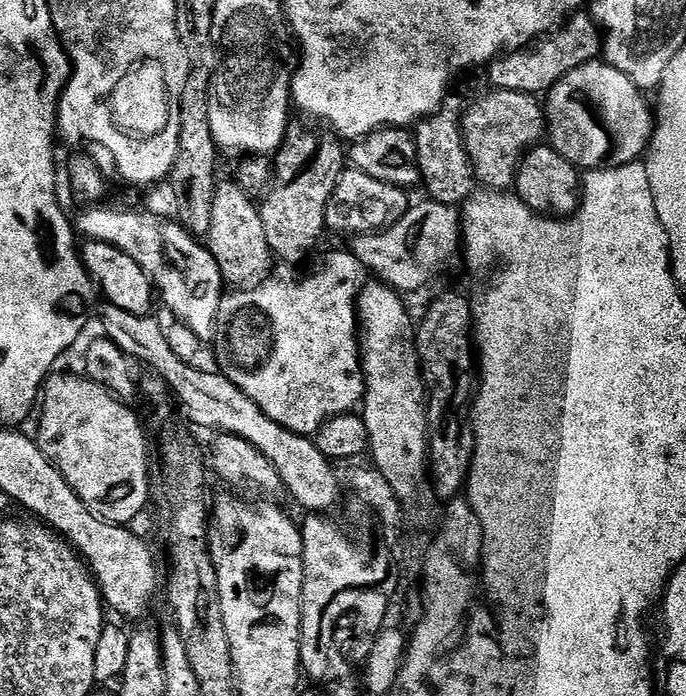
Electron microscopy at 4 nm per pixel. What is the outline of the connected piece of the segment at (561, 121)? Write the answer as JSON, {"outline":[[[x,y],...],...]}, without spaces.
{"outline":[[[606,62],[578,66],[546,93],[548,104],[543,110],[547,143],[580,170],[639,161],[654,127],[654,112],[644,96],[629,76]]]}

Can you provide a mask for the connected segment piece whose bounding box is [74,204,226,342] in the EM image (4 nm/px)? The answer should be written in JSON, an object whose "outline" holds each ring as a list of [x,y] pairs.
{"outline":[[[98,204],[75,219],[77,233],[89,240],[104,241],[130,256],[145,271],[152,281],[153,289],[164,299],[164,304],[173,312],[175,319],[184,324],[203,342],[216,338],[216,319],[220,297],[225,295],[226,283],[219,272],[218,262],[197,237],[191,236],[175,219],[163,220],[152,212],[135,212],[132,208],[116,208]]]}

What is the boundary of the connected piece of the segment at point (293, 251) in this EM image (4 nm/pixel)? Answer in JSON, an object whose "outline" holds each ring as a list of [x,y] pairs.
{"outline":[[[289,127],[283,144],[274,154],[274,175],[271,178],[270,190],[264,192],[258,207],[262,218],[262,230],[266,230],[266,242],[277,261],[298,263],[319,242],[320,235],[326,232],[324,223],[326,206],[338,178],[346,167],[346,152],[343,147],[340,149],[341,141],[335,135],[327,135],[319,136],[308,128]]]}

